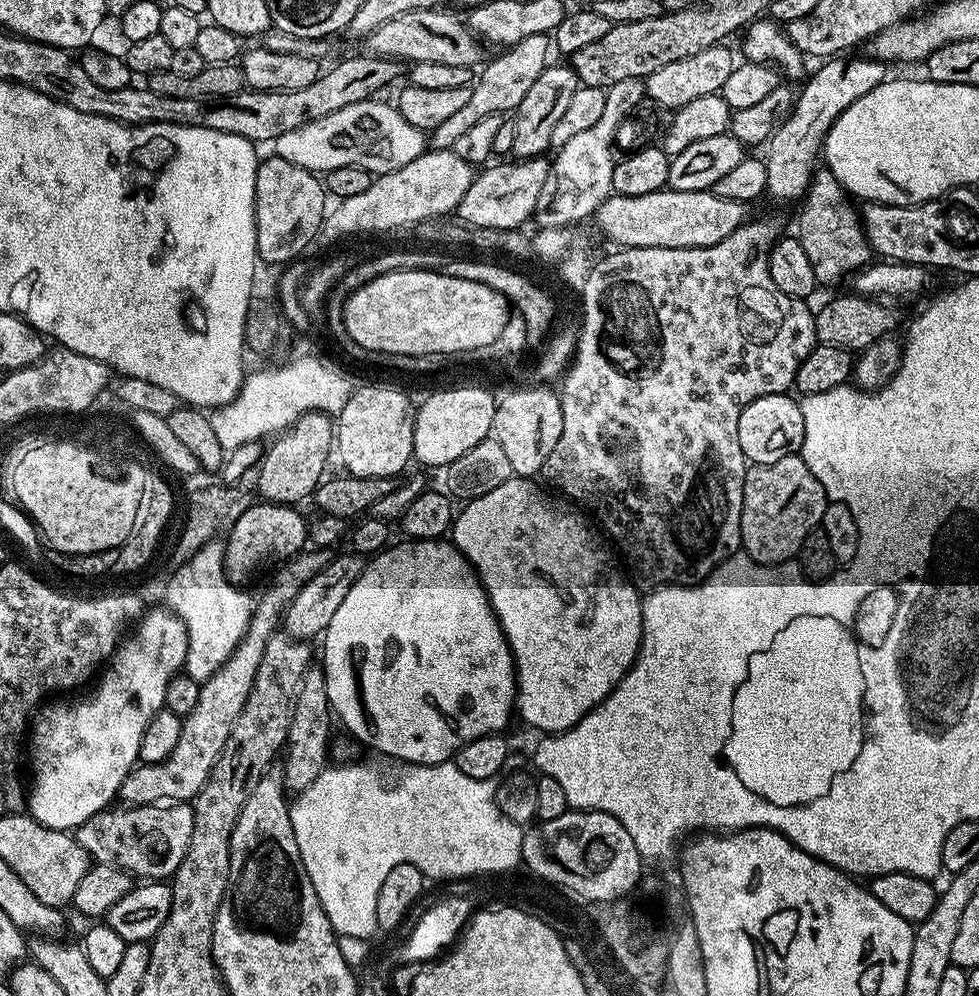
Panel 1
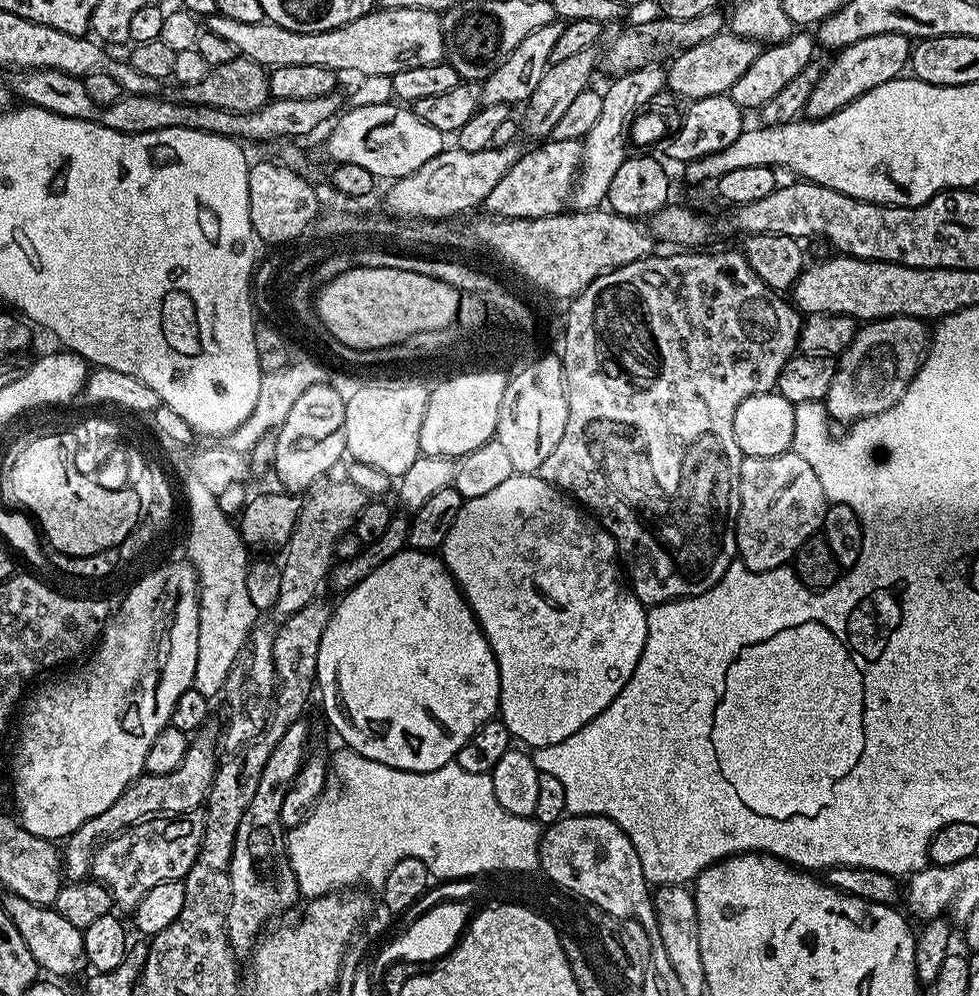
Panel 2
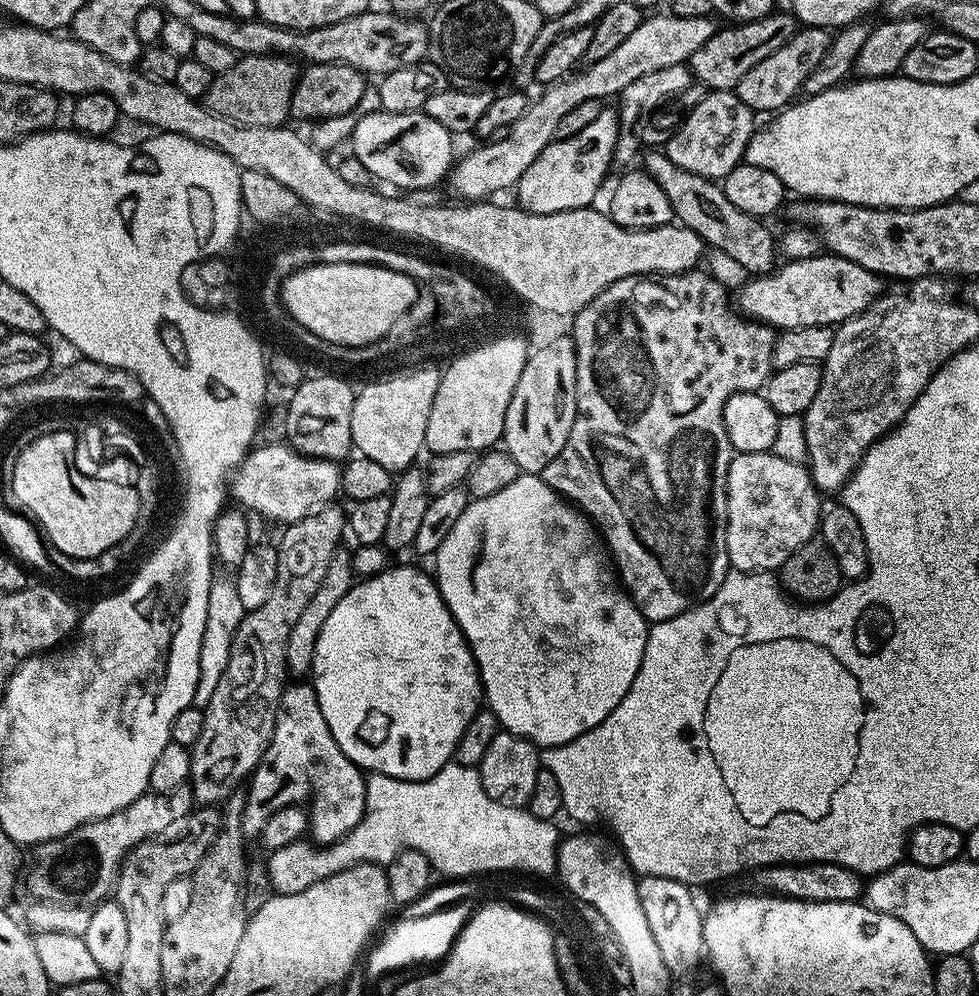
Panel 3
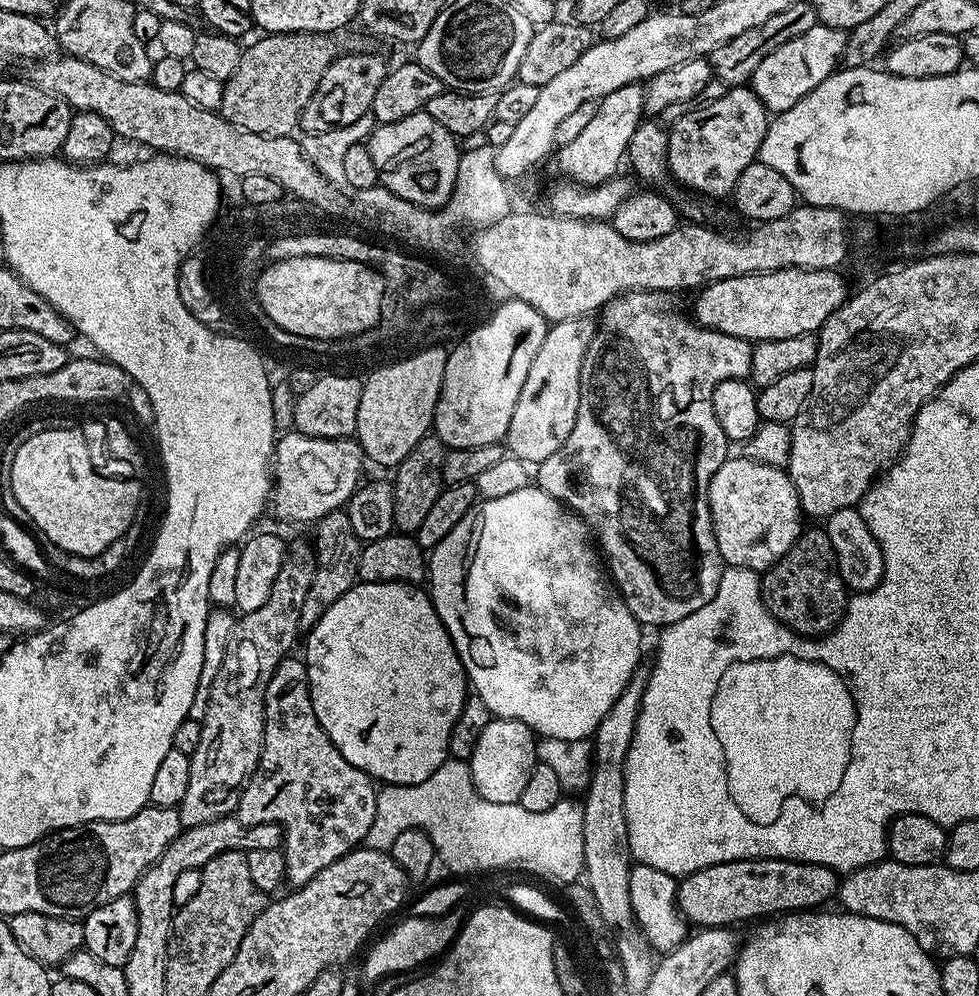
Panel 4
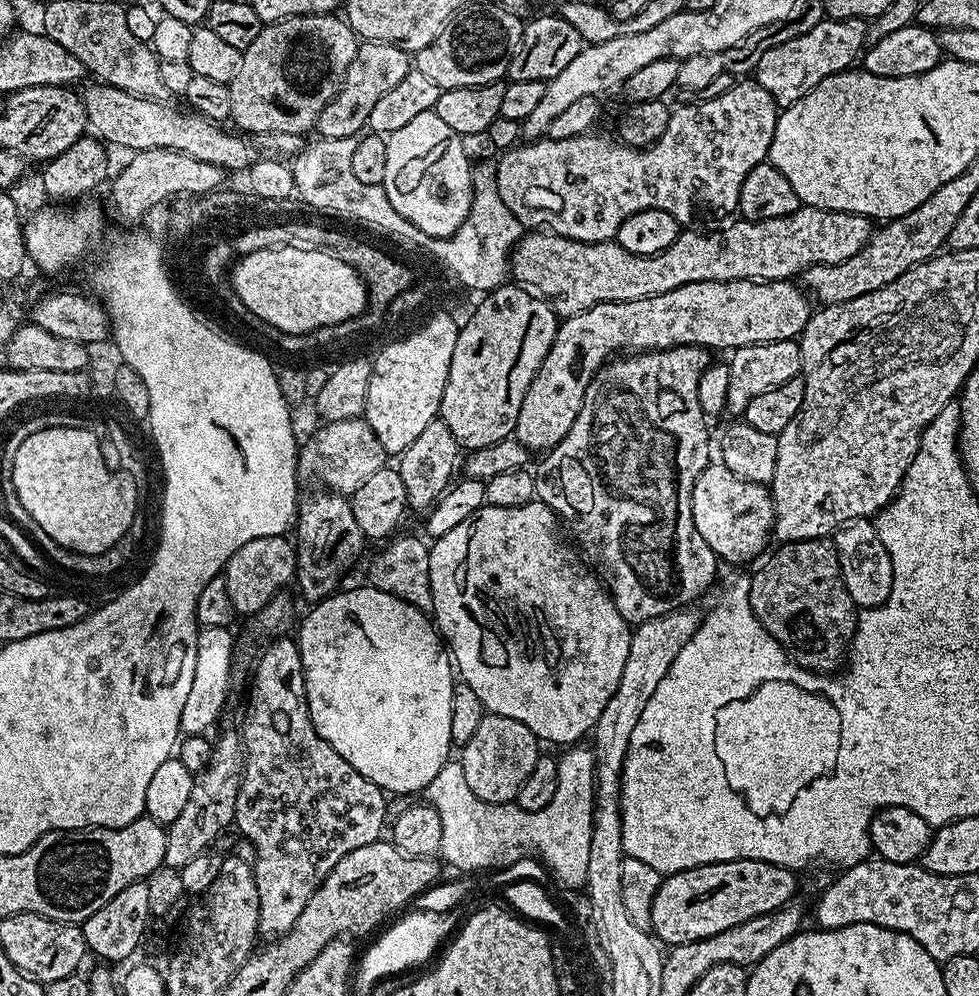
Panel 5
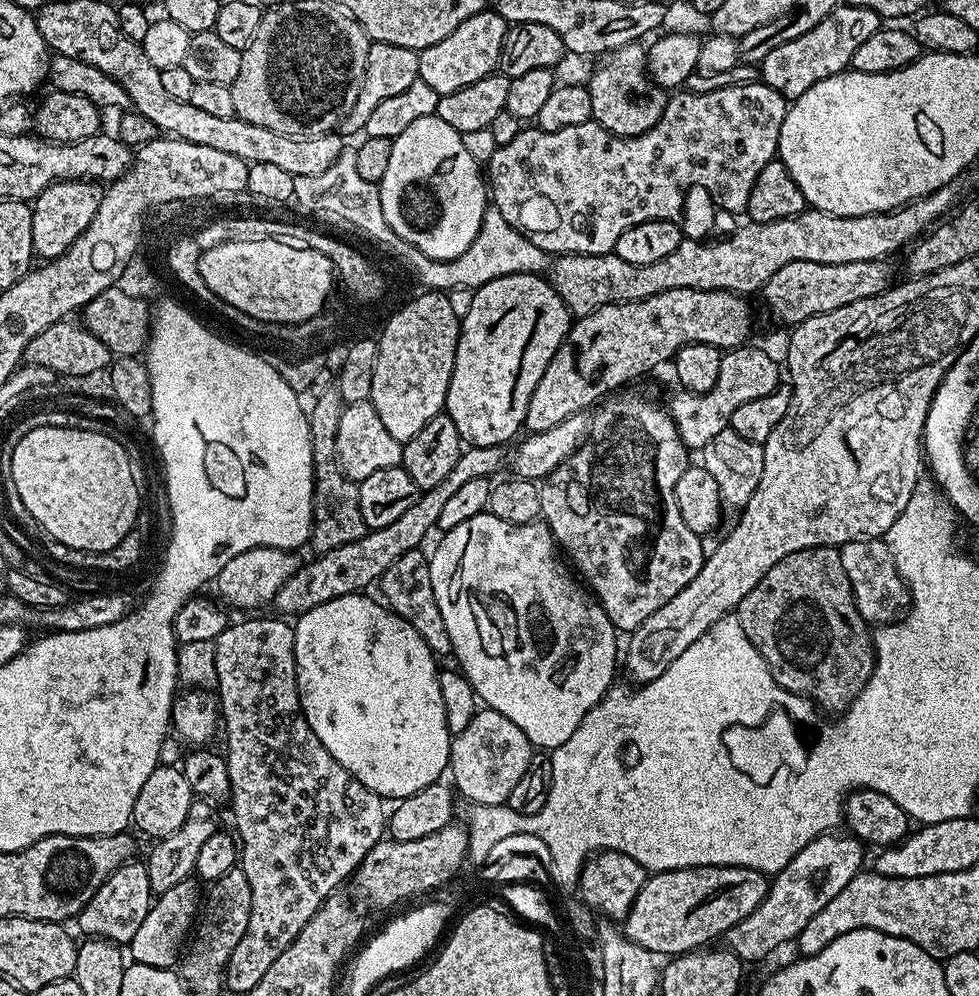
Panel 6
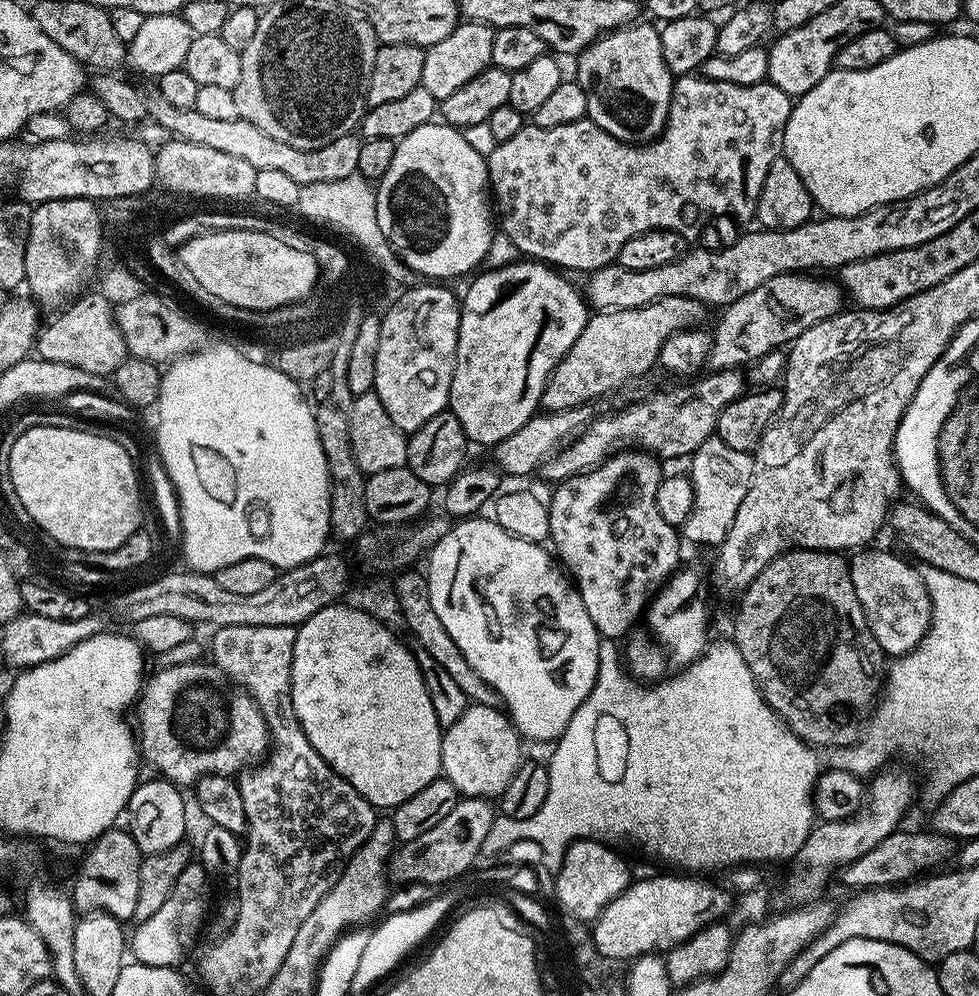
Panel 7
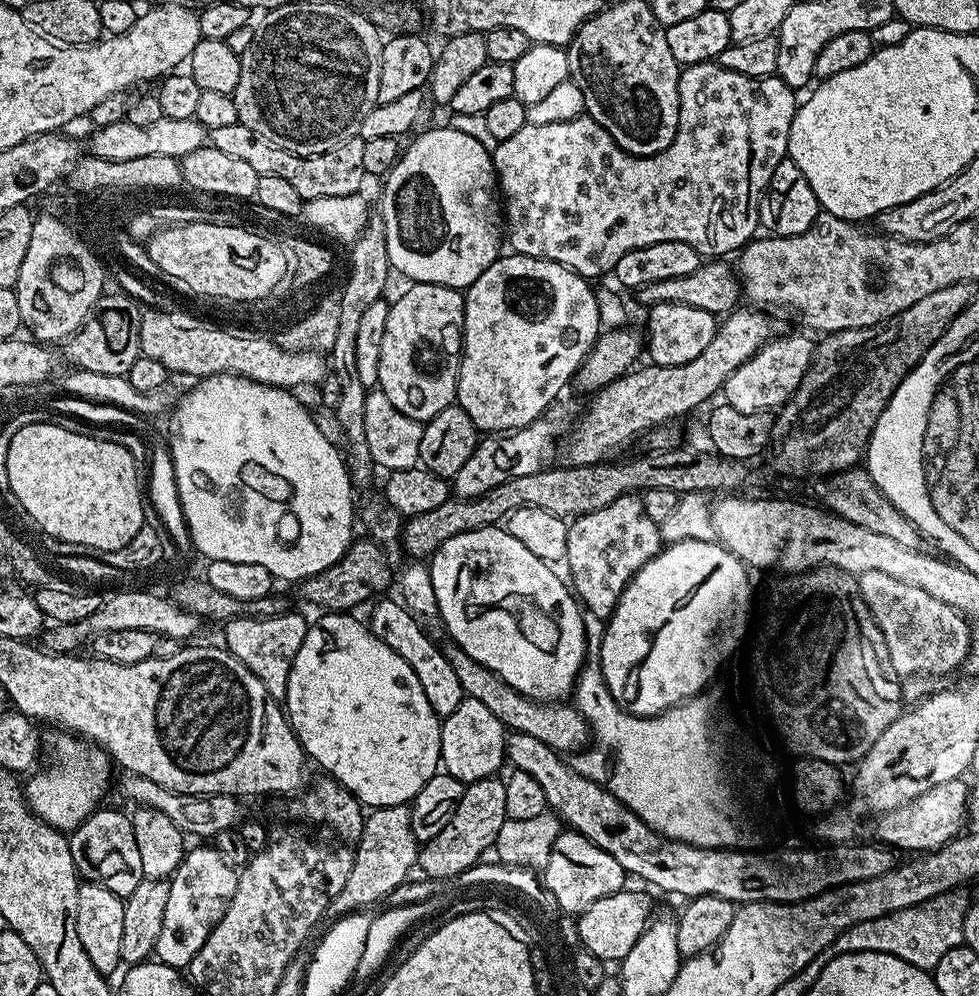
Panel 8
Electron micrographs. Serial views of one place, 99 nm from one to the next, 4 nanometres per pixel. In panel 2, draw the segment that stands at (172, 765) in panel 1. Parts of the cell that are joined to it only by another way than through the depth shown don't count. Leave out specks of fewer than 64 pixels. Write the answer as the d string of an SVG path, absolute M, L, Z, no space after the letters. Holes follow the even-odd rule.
M204 726L189 739L186 758L176 770L170 774L141 774L133 780L130 786L116 799L110 810L102 810L94 818L90 818L77 832L67 837L62 844L62 872L69 881L75 882L85 879L92 870L92 855L97 846L112 836L117 836L125 828L132 827L142 820L147 820L161 814L179 814L181 812L195 812L207 801L208 791L212 780L216 776L218 755L218 736L211 732L210 727Z

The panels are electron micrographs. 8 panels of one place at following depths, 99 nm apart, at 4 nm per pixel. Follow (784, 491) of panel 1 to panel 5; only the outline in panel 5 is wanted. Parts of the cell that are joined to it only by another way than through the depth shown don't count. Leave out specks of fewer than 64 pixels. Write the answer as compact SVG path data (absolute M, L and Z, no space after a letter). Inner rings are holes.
M723 462L709 463L698 474L692 491L692 517L702 542L721 560L752 560L764 548L774 528L776 511L771 491L763 484L744 480L731 472Z

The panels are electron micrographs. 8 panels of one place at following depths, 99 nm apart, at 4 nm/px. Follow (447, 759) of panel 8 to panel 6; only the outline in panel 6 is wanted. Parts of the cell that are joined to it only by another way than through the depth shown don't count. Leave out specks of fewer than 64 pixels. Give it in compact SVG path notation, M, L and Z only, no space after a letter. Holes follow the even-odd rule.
M484 706L470 718L470 726L462 734L452 737L452 749L448 755L451 783L455 791L460 792L472 804L482 804L492 810L497 806L507 805L514 786L526 774L534 755L532 743L526 738L506 714Z

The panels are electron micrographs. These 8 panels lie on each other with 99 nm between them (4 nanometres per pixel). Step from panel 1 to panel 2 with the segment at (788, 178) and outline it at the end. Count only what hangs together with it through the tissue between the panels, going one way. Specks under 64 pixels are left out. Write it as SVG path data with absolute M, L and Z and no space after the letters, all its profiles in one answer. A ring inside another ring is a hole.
M874 34L874 38L862 38L862 42L854 42L850 46L839 49L836 56L825 67L820 80L814 86L810 98L804 107L807 119L822 120L845 108L862 94L874 90L874 86L882 86L886 82L897 79L900 72L909 67L912 59L913 41L902 34Z

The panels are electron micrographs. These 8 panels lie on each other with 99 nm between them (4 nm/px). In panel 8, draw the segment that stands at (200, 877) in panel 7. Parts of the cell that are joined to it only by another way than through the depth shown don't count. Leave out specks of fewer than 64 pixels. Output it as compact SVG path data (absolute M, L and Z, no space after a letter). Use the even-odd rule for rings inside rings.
M214 846L185 851L184 860L172 873L168 885L170 899L166 902L166 918L162 918L162 932L158 934L154 953L159 963L177 970L187 969L227 910L237 875L237 869L226 866Z

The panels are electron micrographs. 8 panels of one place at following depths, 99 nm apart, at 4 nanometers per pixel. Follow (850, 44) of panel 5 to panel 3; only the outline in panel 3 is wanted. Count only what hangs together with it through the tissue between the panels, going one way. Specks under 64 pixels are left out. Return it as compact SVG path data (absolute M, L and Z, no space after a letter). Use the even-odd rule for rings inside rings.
M813 28L798 30L770 58L762 58L758 66L753 66L750 74L745 74L738 85L738 95L742 102L750 106L750 110L757 114L775 114L788 107L801 95L806 78L810 78L810 70L822 62L828 49L830 39L829 29Z

